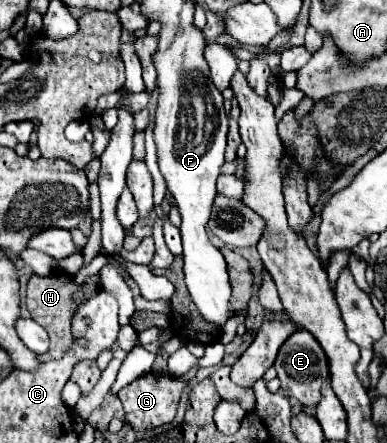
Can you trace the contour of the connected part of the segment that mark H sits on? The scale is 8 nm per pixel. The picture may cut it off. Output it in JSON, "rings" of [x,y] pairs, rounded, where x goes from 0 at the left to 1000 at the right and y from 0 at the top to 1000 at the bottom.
{"rings":[[[142,609],[132,623],[96,623],[96,619],[80,623],[80,632],[70,641],[70,698],[78,716],[121,747],[132,777],[127,790],[101,804],[106,817],[158,808],[168,799],[168,772],[173,772],[173,786],[183,786],[189,774],[183,718],[194,704],[189,664],[204,655],[209,655],[209,646],[194,641],[178,623],[158,619],[152,609]]]}

